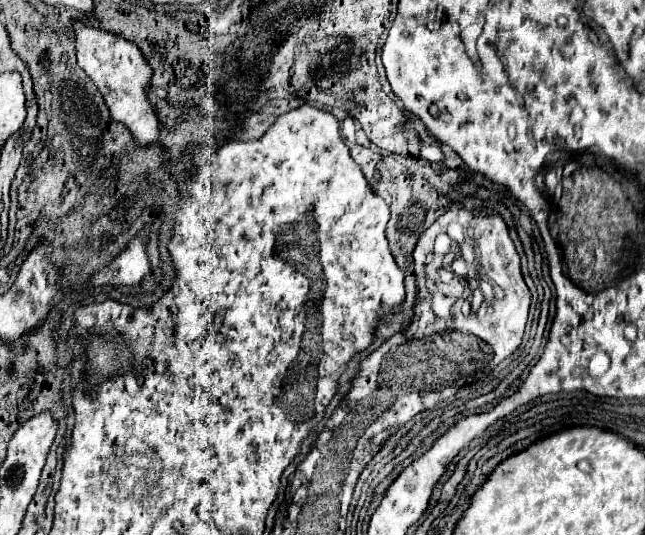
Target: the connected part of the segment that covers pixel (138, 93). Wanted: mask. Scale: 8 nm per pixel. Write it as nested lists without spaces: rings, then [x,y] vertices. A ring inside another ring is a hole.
[[[73,20],[75,28],[75,50],[77,64],[93,78],[99,92],[103,94],[113,120],[123,122],[133,138],[139,144],[157,144],[159,142],[159,118],[153,106],[147,102],[147,86],[151,82],[153,70],[143,58],[141,50],[119,34],[93,28],[89,24],[81,24],[81,20]]]

